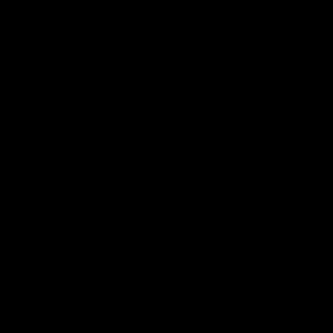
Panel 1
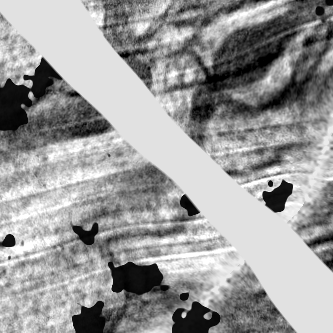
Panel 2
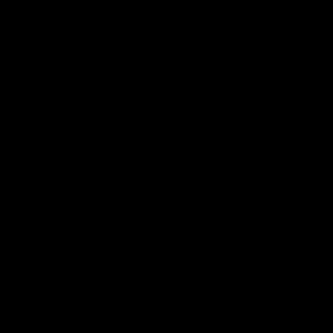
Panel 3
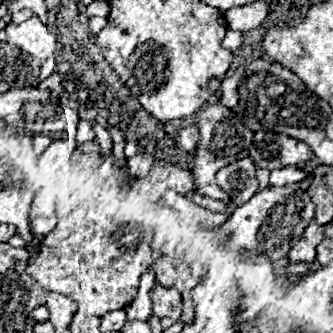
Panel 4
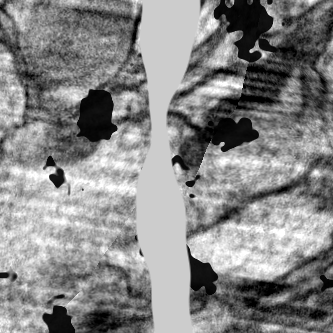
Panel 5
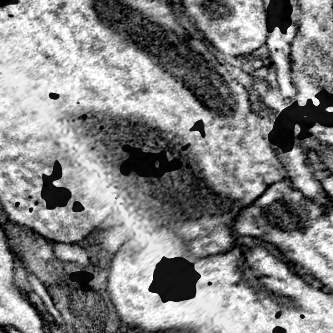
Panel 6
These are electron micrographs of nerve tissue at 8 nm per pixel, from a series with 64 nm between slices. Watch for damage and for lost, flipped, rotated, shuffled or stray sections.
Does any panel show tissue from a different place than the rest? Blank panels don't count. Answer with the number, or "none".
4

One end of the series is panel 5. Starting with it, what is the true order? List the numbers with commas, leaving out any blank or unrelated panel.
5, 2, 6

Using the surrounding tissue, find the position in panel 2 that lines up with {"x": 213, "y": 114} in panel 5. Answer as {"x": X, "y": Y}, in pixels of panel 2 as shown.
{"x": 219, "y": 56}

